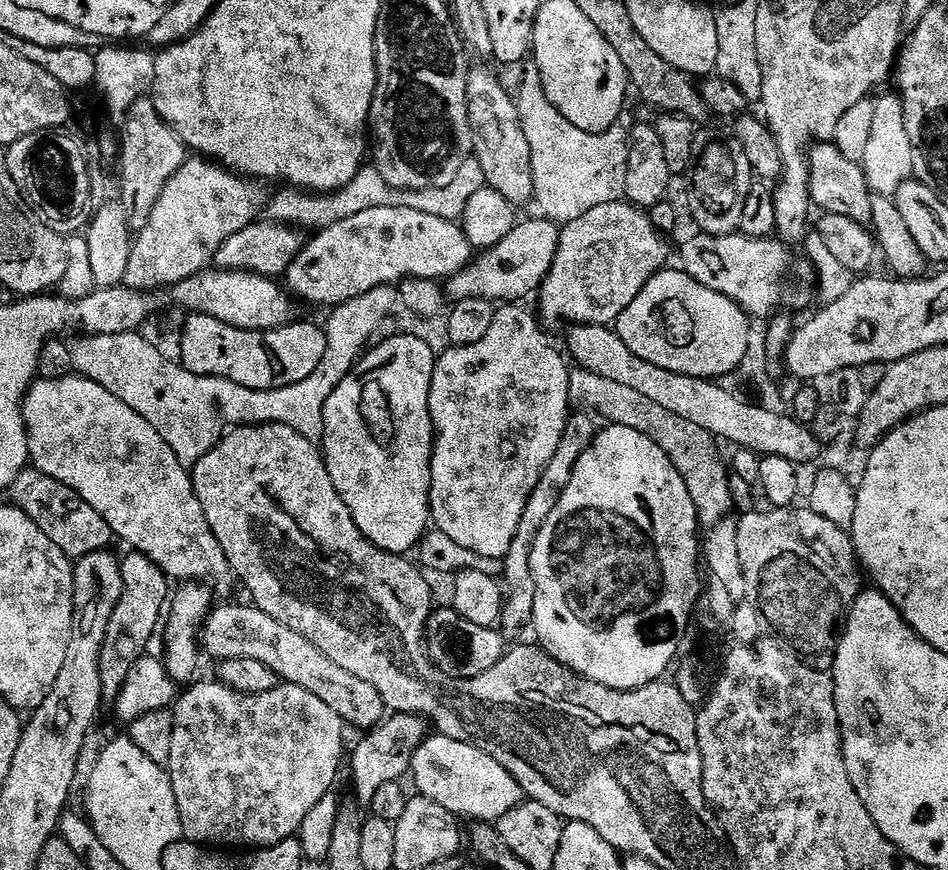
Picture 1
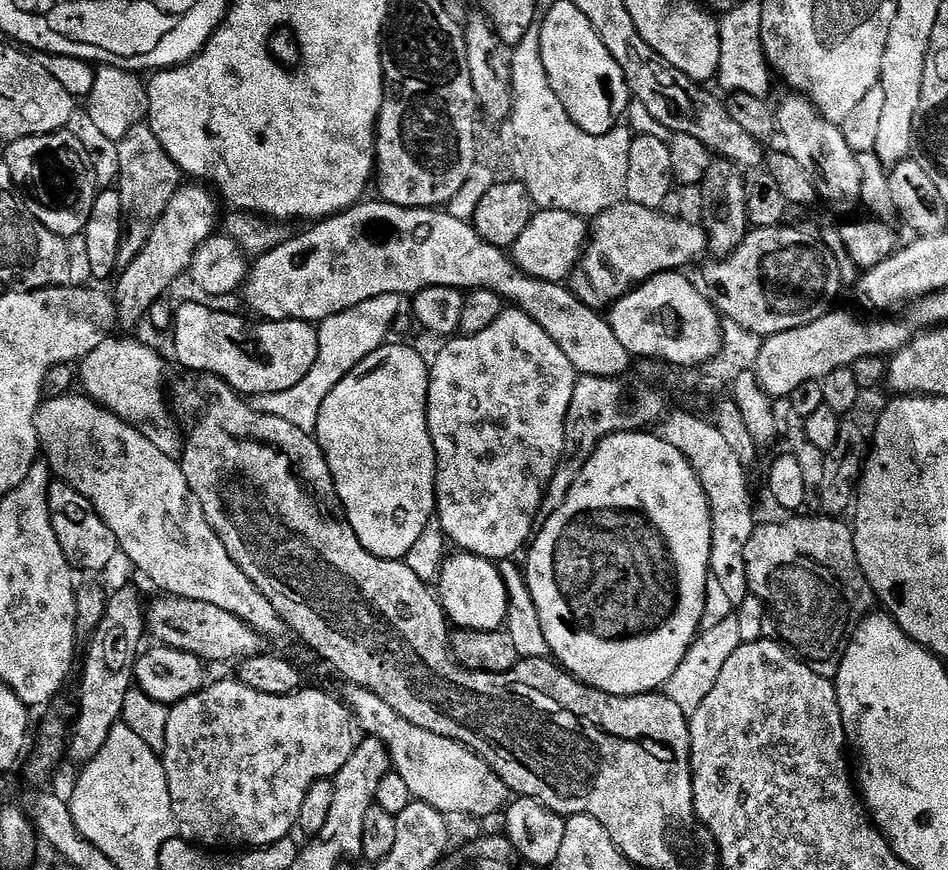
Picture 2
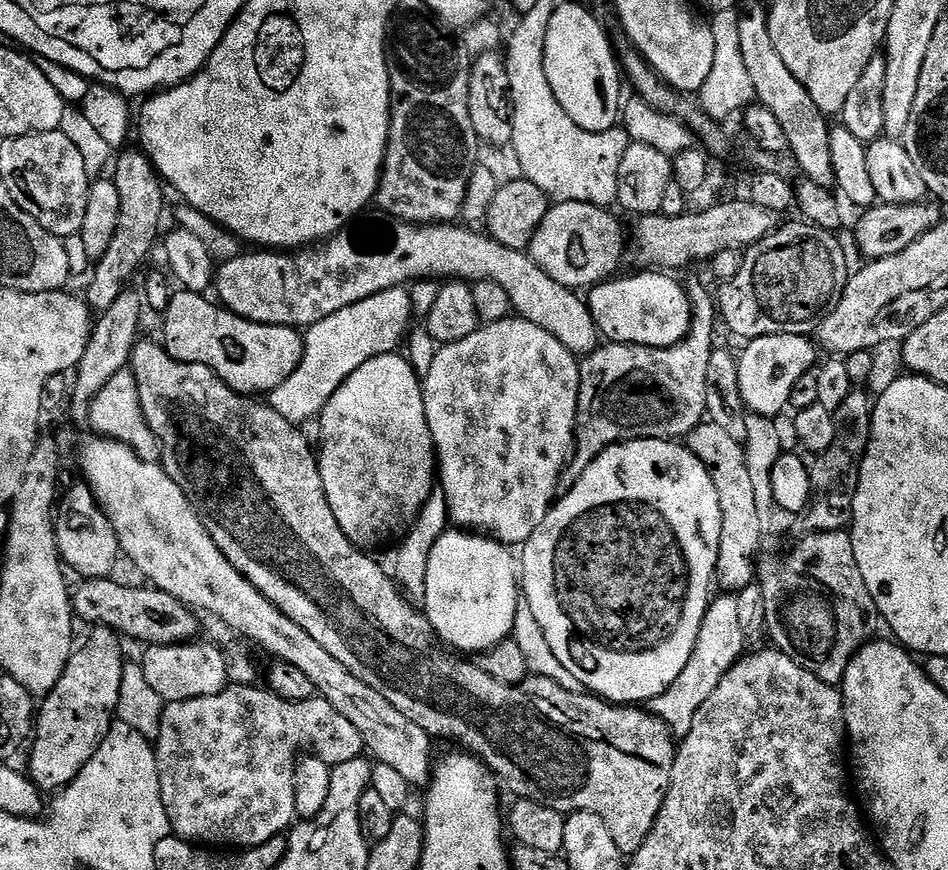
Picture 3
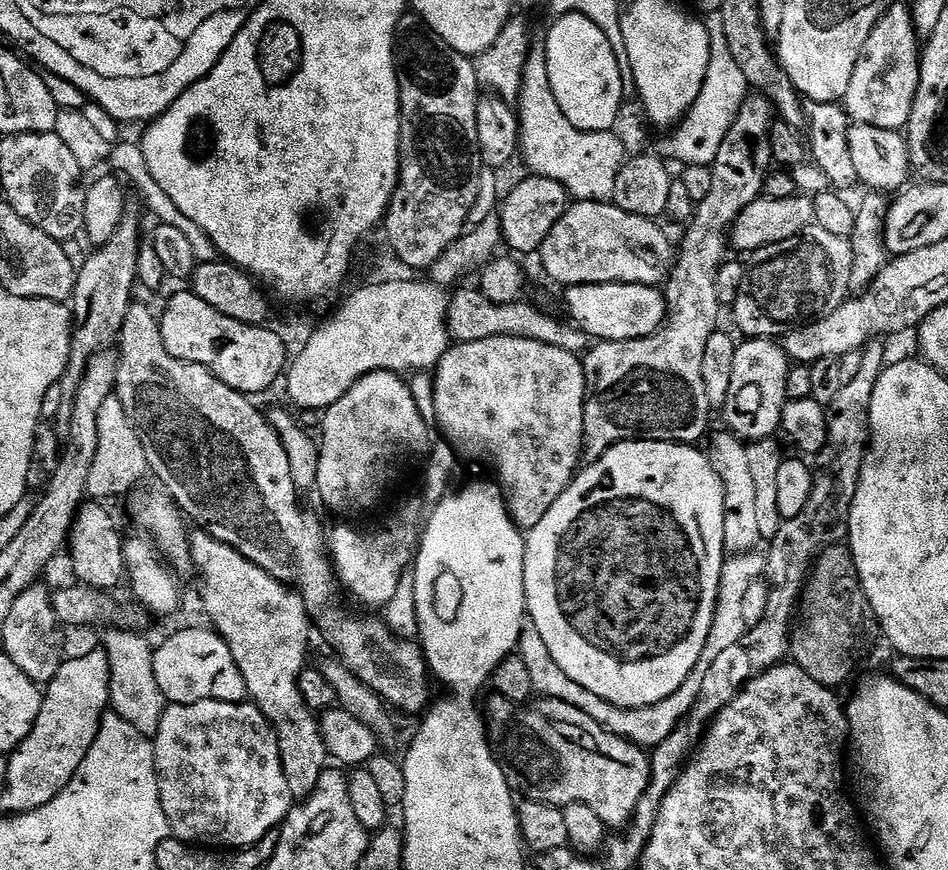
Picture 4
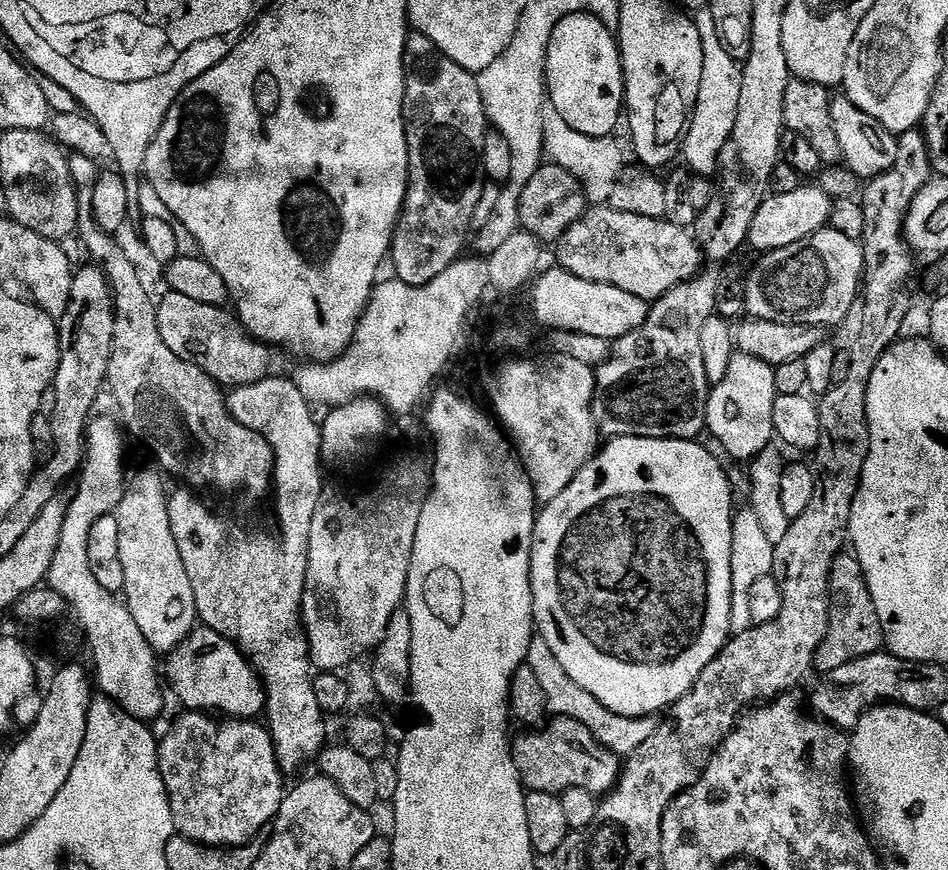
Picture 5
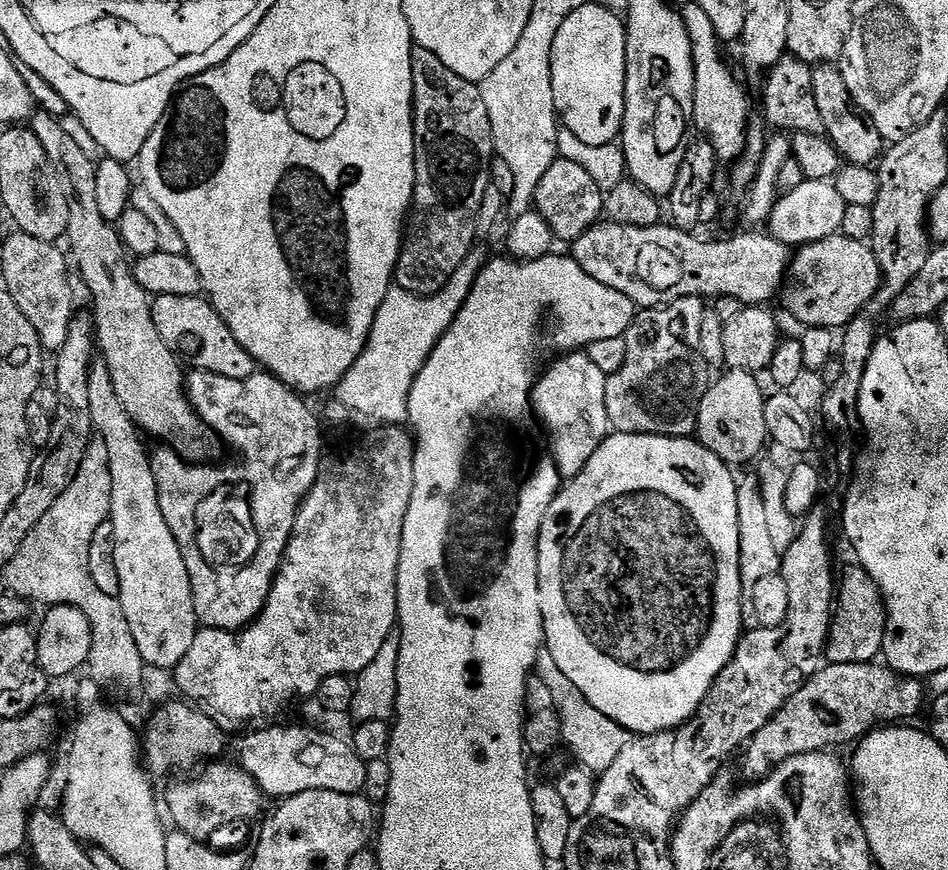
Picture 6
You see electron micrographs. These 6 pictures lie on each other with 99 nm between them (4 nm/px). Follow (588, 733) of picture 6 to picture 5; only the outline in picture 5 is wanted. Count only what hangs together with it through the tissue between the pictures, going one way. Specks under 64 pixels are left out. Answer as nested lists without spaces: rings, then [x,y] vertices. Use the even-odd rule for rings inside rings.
[[[539,634],[532,637],[526,666],[534,670],[538,683],[542,685],[549,713],[556,718],[565,716],[574,722],[580,722],[582,726],[586,726],[586,730],[590,730],[590,734],[594,734],[594,738],[602,747],[611,750],[617,758],[633,756],[638,748],[645,745],[650,738],[654,738],[654,734],[660,729],[661,721],[656,716],[623,716],[602,706],[602,702],[598,702],[594,694],[582,690],[582,686],[578,686],[578,682],[574,682],[574,678],[566,674],[566,669],[562,667],[562,662],[558,662],[554,650],[550,650],[550,642],[546,642],[546,638]]]

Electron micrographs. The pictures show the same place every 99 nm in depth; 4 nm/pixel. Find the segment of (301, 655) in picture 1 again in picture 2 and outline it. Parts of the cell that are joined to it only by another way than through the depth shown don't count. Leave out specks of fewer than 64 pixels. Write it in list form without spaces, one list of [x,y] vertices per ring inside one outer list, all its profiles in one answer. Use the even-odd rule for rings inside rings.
[[[167,594],[159,597],[146,608],[146,632],[152,636],[157,645],[174,650],[182,650],[186,654],[194,654],[200,660],[233,660],[239,661],[245,656],[259,656],[265,651],[265,637],[258,635],[250,625],[242,622],[242,618],[234,618],[218,606],[210,606],[210,602],[198,602],[181,596]]]

